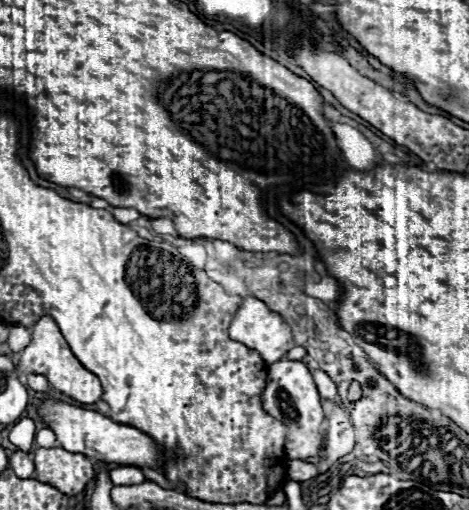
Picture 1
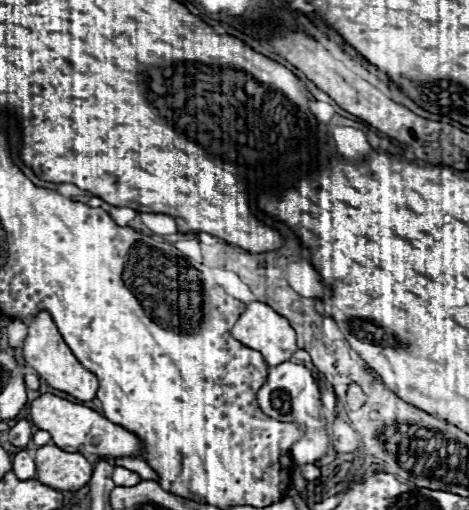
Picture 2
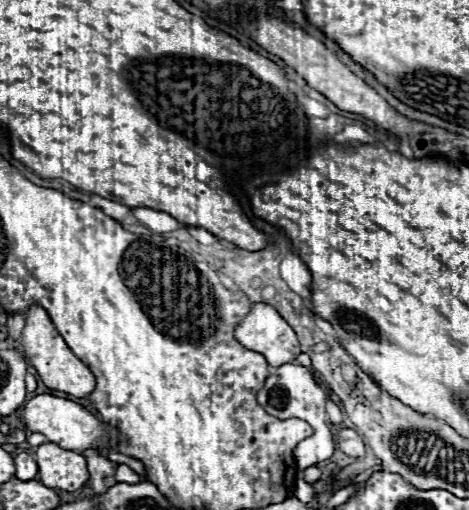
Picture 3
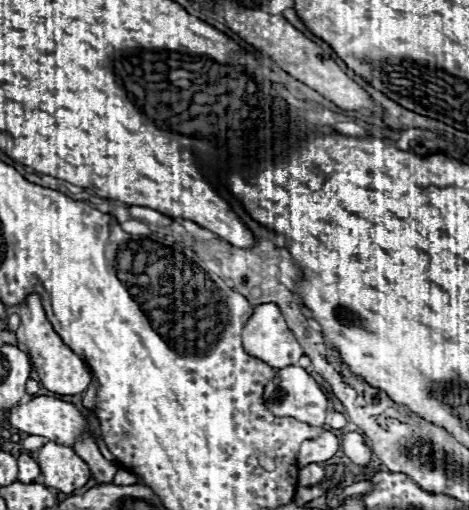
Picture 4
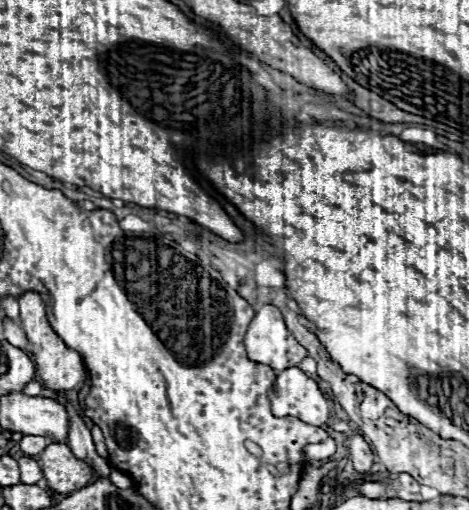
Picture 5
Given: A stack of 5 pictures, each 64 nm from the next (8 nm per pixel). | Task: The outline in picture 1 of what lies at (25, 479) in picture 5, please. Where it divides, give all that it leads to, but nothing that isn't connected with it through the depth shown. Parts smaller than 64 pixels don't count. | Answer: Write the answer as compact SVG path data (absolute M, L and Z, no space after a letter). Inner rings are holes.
M14 452L10 456L10 468L16 472L18 478L30 478L32 472L34 472L34 462L32 462L32 456L30 454L24 454L24 452Z

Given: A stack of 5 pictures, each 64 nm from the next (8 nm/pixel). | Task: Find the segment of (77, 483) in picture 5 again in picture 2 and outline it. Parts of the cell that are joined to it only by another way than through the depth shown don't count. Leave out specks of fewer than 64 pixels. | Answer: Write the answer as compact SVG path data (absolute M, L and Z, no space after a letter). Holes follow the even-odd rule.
M58 446L36 450L36 480L60 492L76 492L92 478L92 464L78 452L66 452Z

